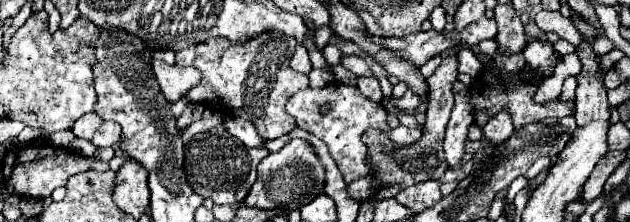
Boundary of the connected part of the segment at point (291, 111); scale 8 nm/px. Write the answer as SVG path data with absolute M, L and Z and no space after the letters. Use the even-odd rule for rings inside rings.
M331 82L323 88L307 88L307 90L299 90L299 94L293 94L291 98L287 98L287 106L285 106L287 114L295 118L297 126L311 132L313 136L321 138L327 148L331 158L335 160L339 172L345 178L345 184L351 184L359 178L365 178L367 174L371 174L371 162L369 162L369 152L367 146L361 142L361 134L367 128L379 128L383 130L391 142L395 142L397 146L411 146L415 140L421 138L421 128L407 128L407 126L399 126L395 130L391 130L387 126L387 112L381 104L365 98L357 86L347 86L341 82ZM323 104L331 104L331 112L327 116L319 114L319 106Z

